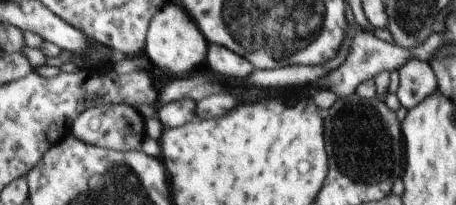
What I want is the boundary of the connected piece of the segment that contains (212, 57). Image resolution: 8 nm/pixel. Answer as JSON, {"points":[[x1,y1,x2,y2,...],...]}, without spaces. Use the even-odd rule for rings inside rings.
{"points":[[209,44,204,68,221,77,236,81,246,81,247,77,253,73,253,69,256,69,249,59,215,44]]}

